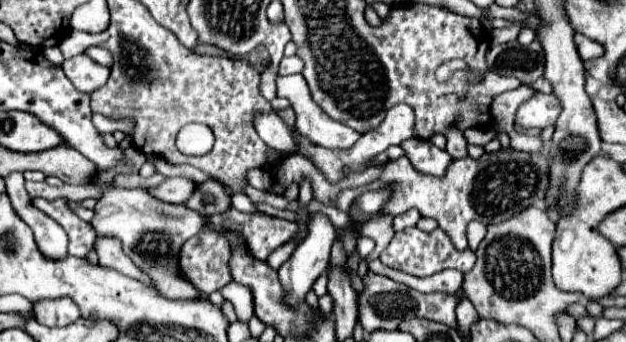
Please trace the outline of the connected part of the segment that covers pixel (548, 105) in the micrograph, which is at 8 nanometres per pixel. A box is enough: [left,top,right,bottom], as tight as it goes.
[516,93,560,129]

